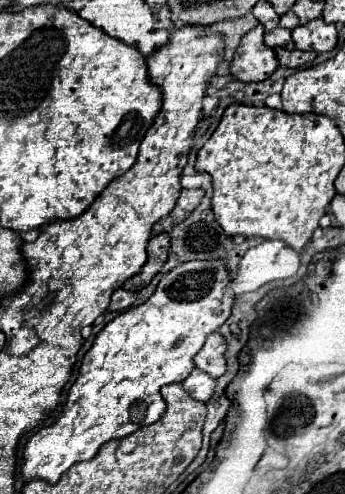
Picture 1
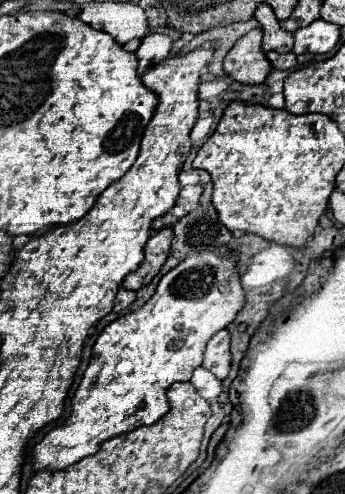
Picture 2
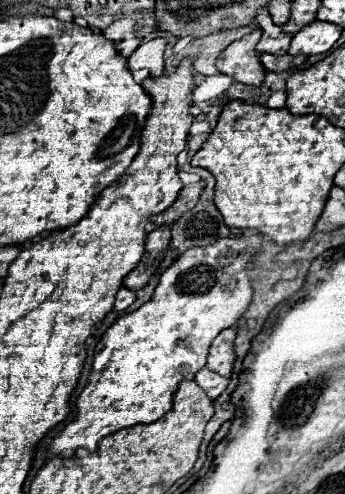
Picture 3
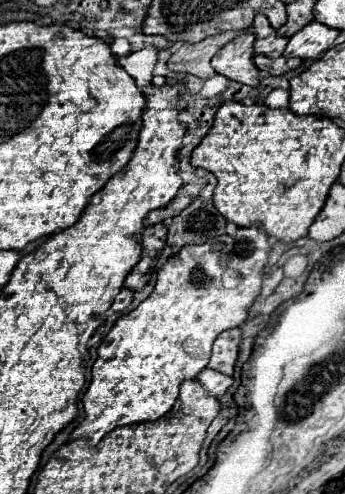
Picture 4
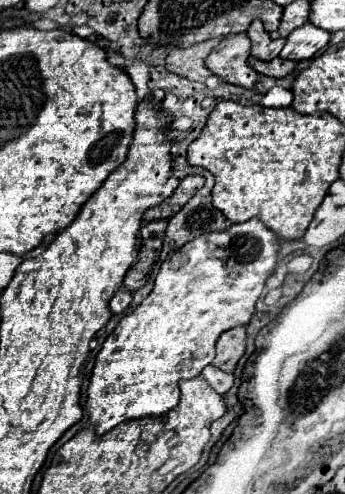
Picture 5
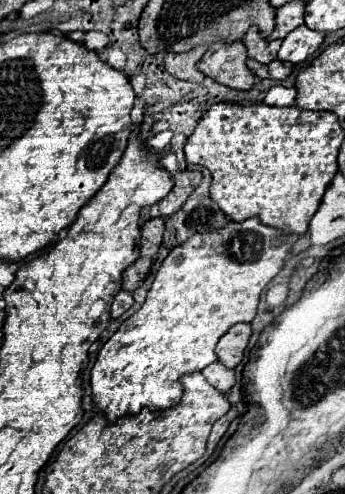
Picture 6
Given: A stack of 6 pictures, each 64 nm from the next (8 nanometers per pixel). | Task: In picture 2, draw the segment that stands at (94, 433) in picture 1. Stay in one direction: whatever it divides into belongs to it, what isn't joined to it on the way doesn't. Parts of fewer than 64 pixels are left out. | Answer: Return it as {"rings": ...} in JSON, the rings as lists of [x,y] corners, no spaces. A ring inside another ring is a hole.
{"rings":[[[218,246],[214,250],[202,250],[190,254],[170,272],[166,272],[154,292],[154,296],[138,310],[128,312],[108,324],[98,336],[92,348],[92,360],[84,372],[80,388],[72,398],[72,412],[68,420],[54,426],[36,446],[34,446],[34,468],[62,470],[86,456],[98,452],[100,442],[134,430],[136,426],[158,422],[168,410],[166,392],[174,382],[186,382],[192,372],[202,364],[204,348],[208,340],[226,328],[246,304],[246,290],[240,284],[238,274],[238,252],[228,246]]]}

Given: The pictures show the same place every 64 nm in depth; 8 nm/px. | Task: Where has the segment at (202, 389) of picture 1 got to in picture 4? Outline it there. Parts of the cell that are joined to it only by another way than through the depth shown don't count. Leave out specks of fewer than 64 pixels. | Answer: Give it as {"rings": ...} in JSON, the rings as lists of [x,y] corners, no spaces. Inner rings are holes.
{"rings":[[[204,368],[198,376],[198,380],[202,382],[202,386],[212,392],[212,396],[222,396],[230,386],[232,386],[232,376],[224,376],[212,368]]]}

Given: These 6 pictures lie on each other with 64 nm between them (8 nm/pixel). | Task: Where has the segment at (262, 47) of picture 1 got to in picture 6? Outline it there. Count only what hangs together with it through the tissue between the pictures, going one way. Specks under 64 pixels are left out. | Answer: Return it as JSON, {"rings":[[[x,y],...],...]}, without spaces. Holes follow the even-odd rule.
{"rings":[[[214,42],[208,46],[196,68],[200,68],[204,76],[212,78],[218,84],[234,90],[250,90],[254,86],[254,76],[248,70],[246,60],[248,56],[242,42]]]}

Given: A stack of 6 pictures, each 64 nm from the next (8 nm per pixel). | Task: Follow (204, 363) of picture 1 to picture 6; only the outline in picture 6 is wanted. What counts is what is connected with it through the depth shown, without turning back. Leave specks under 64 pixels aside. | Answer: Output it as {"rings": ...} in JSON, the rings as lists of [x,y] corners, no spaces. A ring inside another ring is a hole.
{"rings":[[[236,324],[232,326],[216,344],[216,356],[218,360],[228,366],[228,368],[236,368],[242,358],[244,358],[244,350],[246,344],[250,340],[252,334],[252,326],[250,324]]]}

